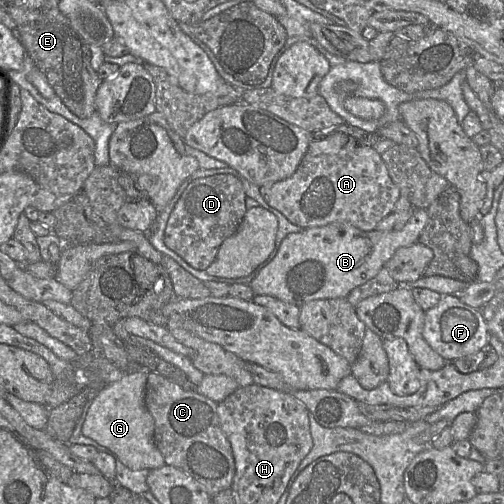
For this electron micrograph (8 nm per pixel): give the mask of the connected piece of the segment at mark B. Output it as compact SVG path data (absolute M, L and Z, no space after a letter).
M415 208L411 218L399 231L363 231L348 222L304 228L286 235L276 256L259 270L249 285L254 295L269 295L297 306L311 300L346 298L354 288L374 278L397 249L417 243L427 222L427 210Z

